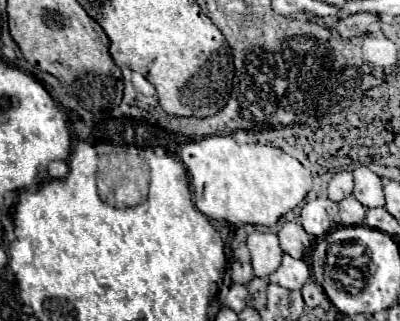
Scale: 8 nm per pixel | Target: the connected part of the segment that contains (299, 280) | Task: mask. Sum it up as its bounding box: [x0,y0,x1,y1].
[270,254,310,290]

